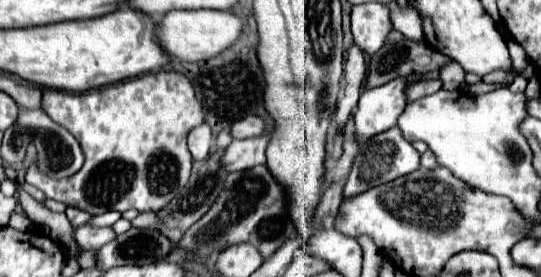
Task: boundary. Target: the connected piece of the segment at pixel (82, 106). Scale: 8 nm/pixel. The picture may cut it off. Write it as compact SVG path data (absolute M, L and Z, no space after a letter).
M156 72L144 74L126 82L118 82L112 86L104 86L90 92L62 92L62 90L44 90L42 110L60 126L64 126L80 144L84 152L84 166L70 178L52 180L44 176L34 164L26 172L26 182L36 186L46 194L46 198L54 198L64 202L66 206L74 206L88 214L104 214L108 210L126 212L128 208L136 208L138 212L156 212L164 208L180 188L190 178L192 156L186 148L186 134L204 122L204 110L196 100L192 84L188 78L178 72Z

